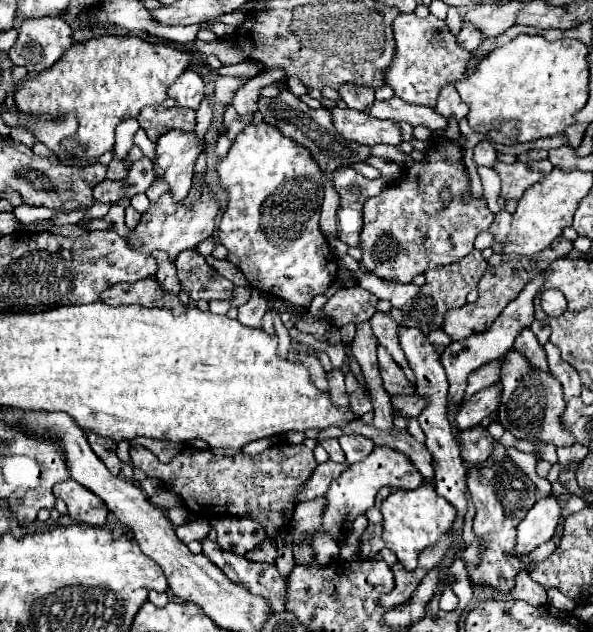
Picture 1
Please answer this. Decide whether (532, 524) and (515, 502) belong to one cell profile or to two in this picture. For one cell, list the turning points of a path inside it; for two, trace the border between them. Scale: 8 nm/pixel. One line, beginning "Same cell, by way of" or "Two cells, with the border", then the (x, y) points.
Two cells, with the border (520, 556), (508, 556), (507, 553), (514, 549), (516, 530), (519, 523), (527, 516), (529, 509), (532, 509), (539, 499)

